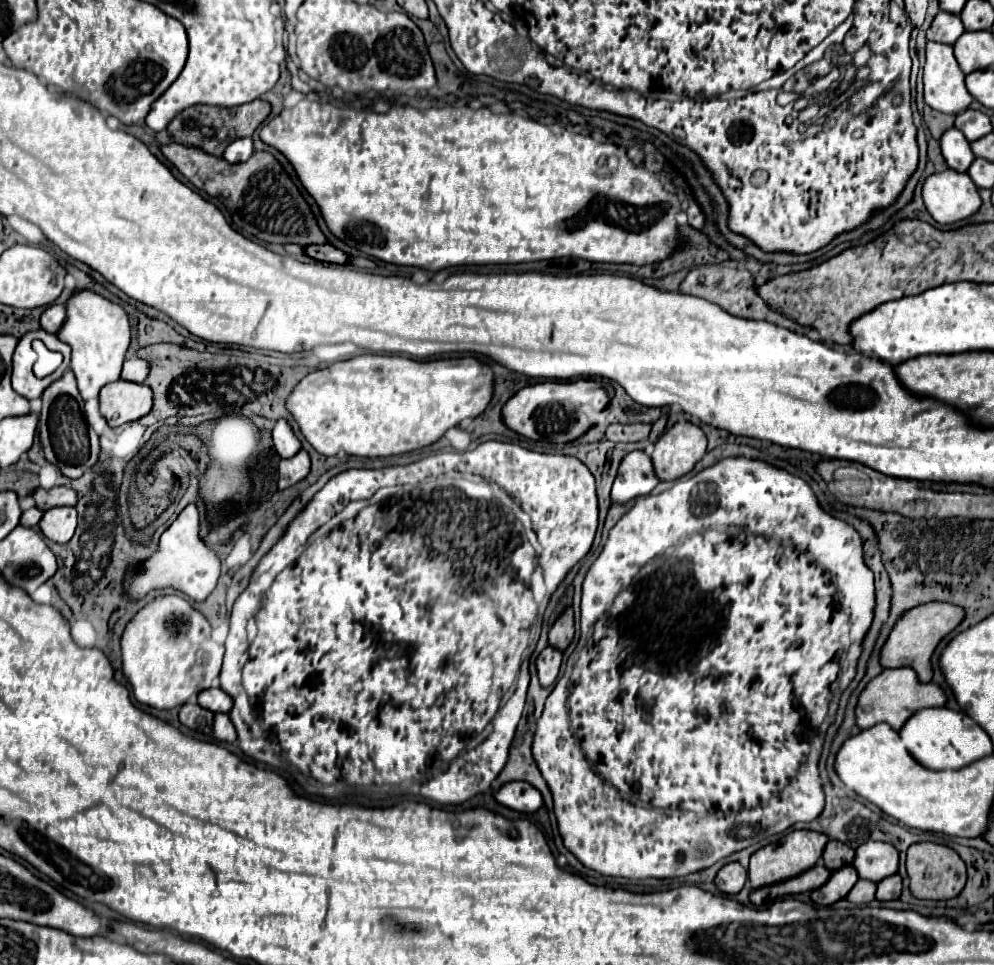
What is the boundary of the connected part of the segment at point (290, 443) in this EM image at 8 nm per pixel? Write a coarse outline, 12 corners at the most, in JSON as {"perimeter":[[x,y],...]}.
{"perimeter":[[285,418],[273,428],[273,444],[281,458],[301,450],[301,442]]}

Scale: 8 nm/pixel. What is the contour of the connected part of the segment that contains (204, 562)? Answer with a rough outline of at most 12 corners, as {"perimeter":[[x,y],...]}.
{"perimeter":[[197,504],[163,532],[159,548],[127,566],[131,602],[173,588],[203,602],[221,558],[201,540]]}

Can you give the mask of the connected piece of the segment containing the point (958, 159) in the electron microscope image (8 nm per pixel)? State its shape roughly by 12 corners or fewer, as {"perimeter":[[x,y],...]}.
{"perimeter":[[957,128],[943,134],[941,150],[955,172],[967,172],[975,160]]}

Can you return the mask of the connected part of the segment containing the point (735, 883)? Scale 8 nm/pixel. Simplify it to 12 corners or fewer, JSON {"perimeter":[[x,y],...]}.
{"perimeter":[[731,862],[717,872],[715,886],[737,894],[745,886],[747,870]]}

